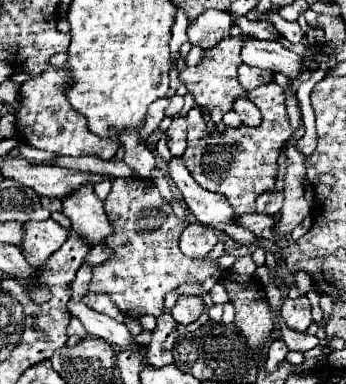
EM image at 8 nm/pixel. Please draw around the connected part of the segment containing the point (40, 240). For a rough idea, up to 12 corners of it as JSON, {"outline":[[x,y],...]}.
{"outline":[[52,218],[24,224],[20,250],[32,266],[68,240]]}

